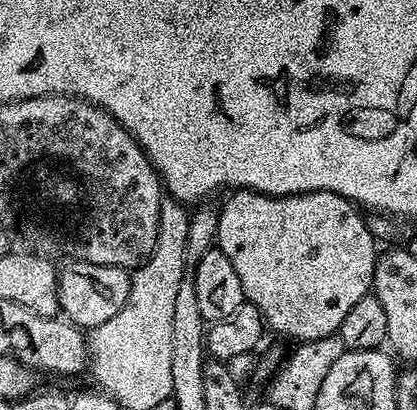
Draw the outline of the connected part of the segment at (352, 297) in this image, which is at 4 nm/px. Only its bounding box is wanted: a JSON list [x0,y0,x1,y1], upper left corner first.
[216,189,379,343]

